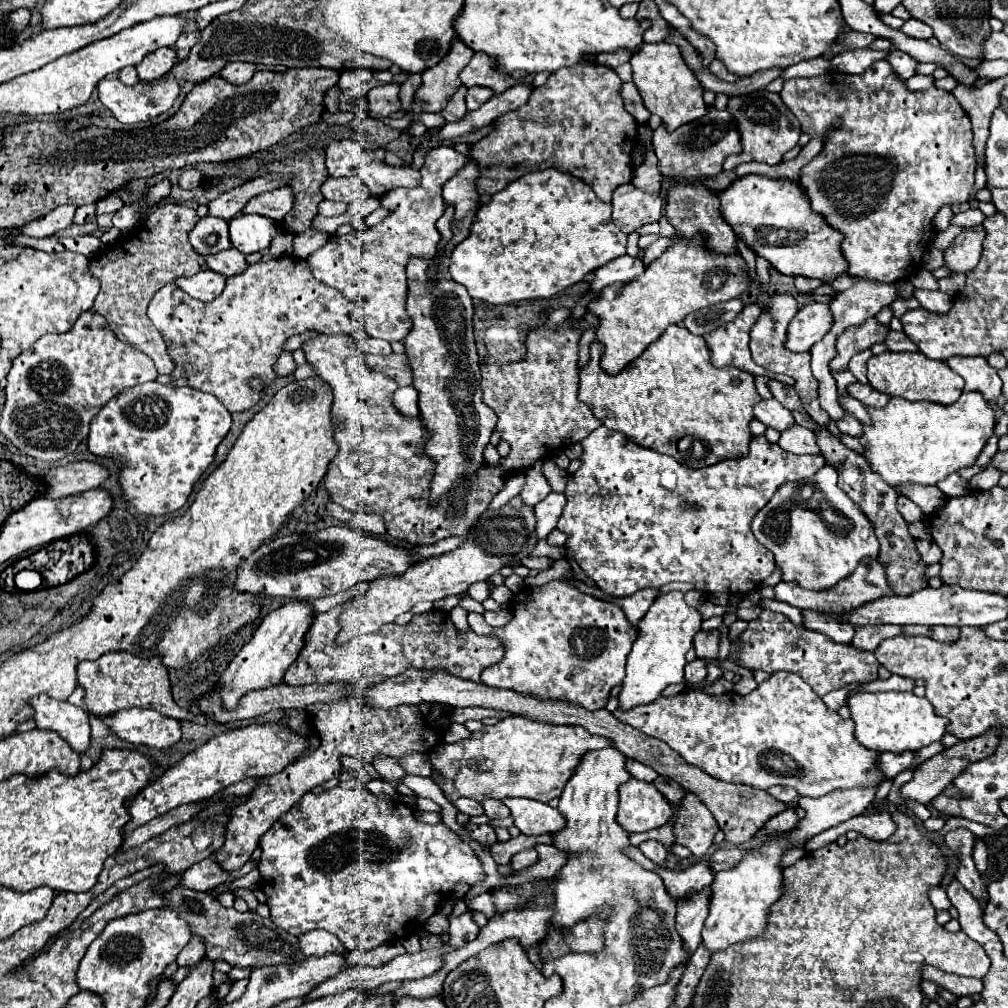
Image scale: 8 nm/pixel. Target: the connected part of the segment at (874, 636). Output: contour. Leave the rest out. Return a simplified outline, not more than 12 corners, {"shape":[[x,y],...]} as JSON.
{"shape":[[902,626],[856,628],[852,644],[874,652],[888,636],[898,636]]}

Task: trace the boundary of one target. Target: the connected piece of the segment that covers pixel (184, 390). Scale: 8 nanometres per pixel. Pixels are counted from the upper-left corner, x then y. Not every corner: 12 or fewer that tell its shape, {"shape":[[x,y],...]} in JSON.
{"shape":[[146,382],[92,418],[132,514],[184,506],[230,430],[190,386]]}

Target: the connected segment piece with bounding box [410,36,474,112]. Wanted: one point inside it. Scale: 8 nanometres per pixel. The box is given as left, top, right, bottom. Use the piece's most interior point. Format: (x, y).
(438, 82)

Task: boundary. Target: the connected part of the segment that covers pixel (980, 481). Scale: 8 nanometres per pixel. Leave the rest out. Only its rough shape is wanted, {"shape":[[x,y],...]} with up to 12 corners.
{"shape":[[986,468],[970,480],[972,490],[992,488],[1000,472]]}

